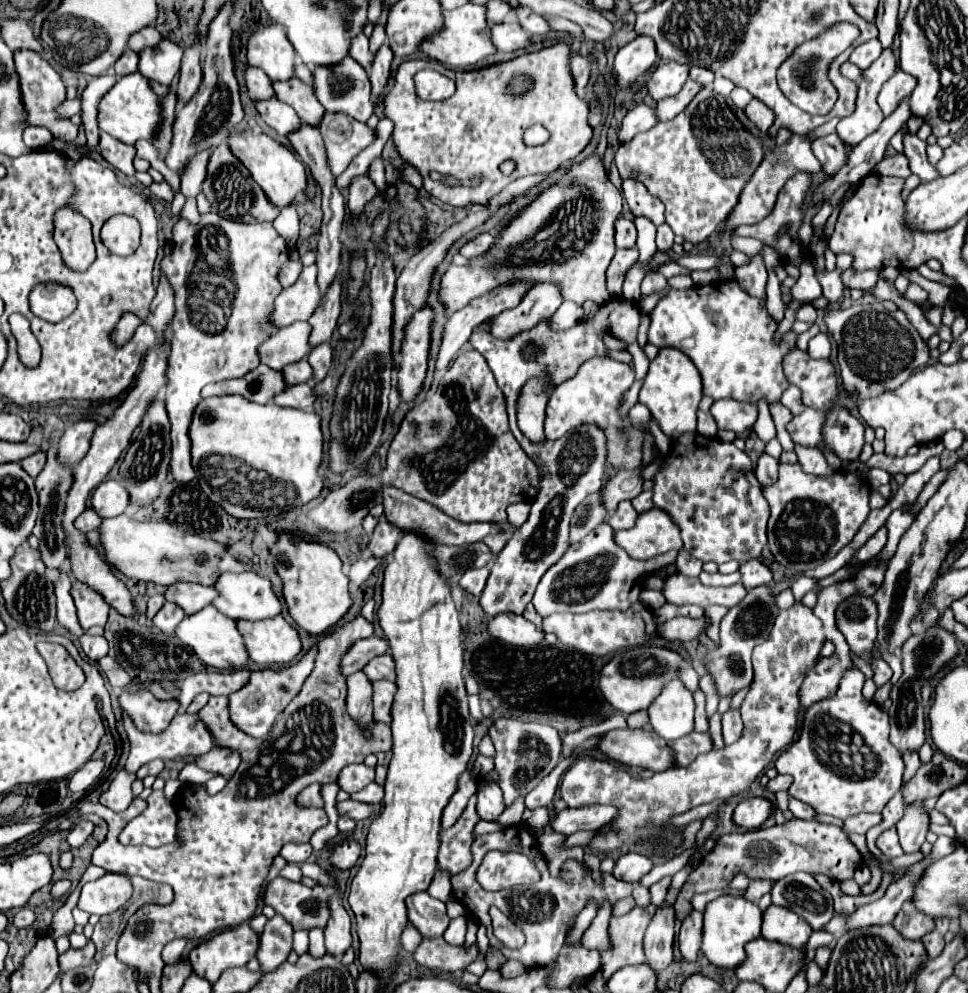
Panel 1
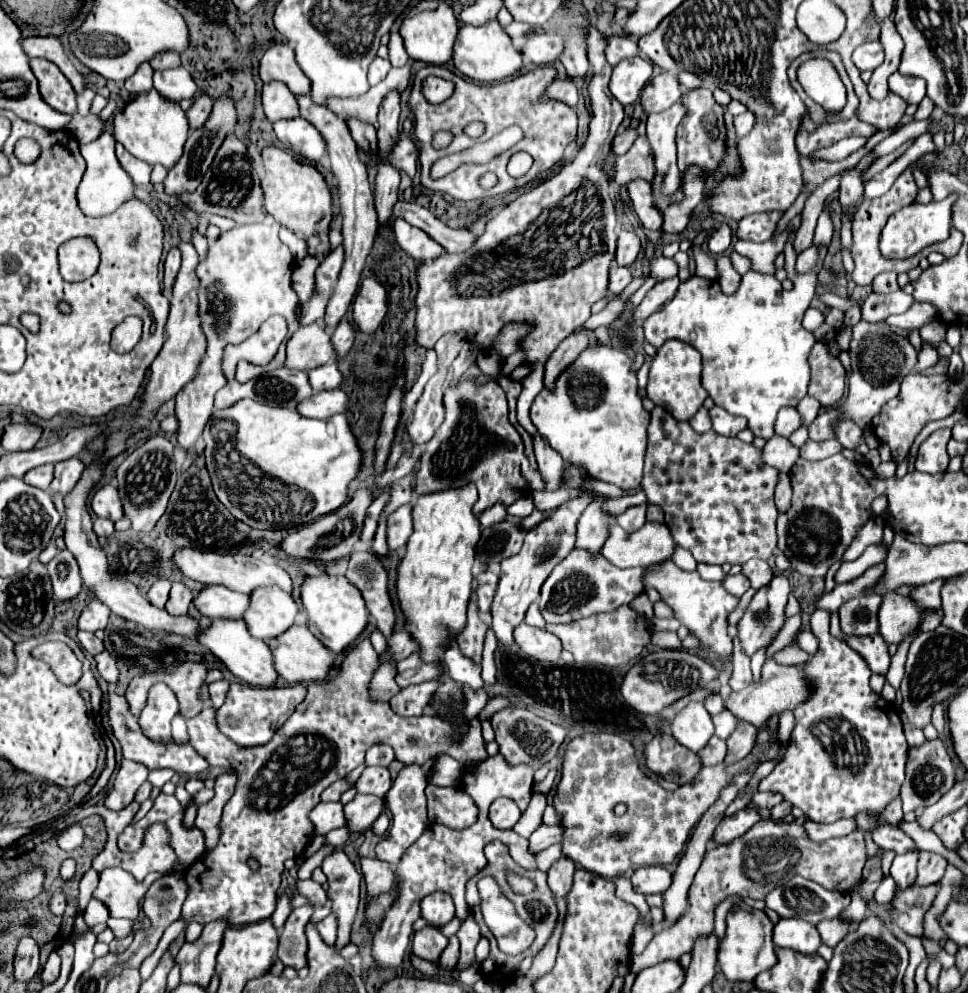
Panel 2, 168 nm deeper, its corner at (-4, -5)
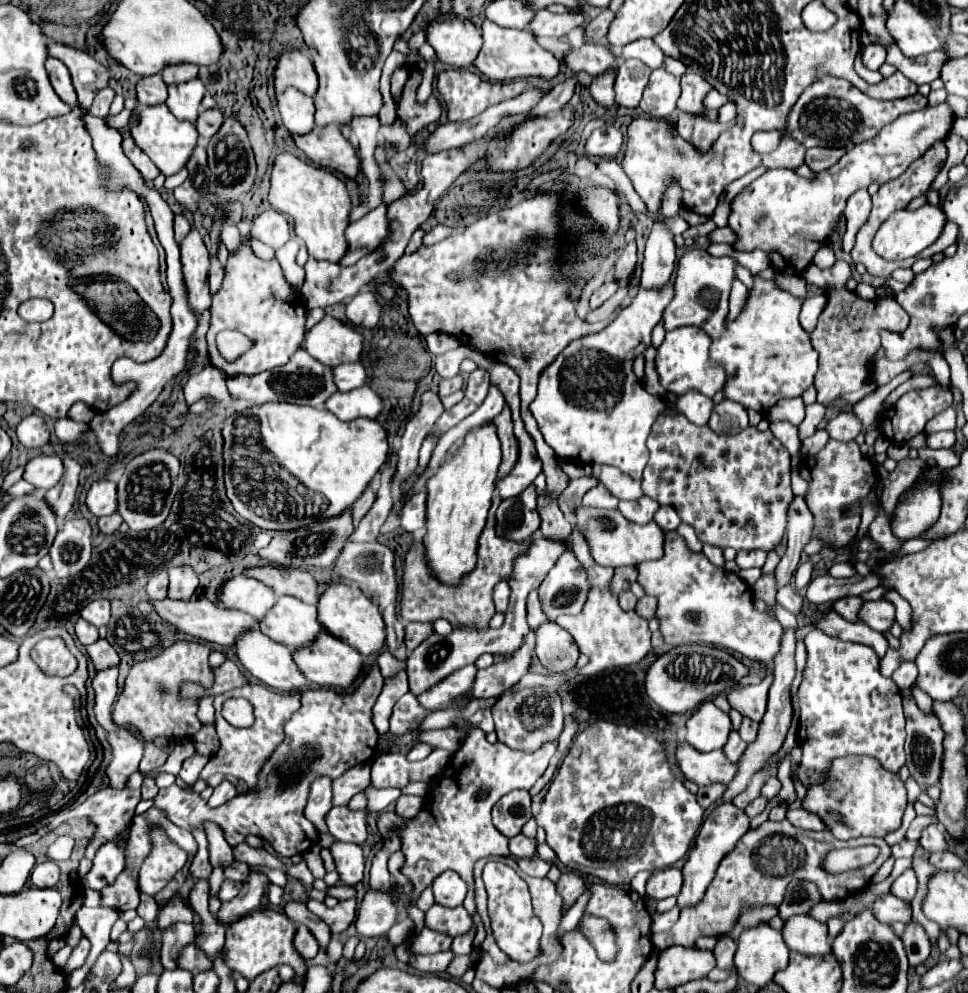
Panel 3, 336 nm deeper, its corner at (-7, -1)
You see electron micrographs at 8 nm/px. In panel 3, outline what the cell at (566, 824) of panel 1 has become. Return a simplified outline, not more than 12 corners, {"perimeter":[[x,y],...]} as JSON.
{"perimeter":[[524,834],[510,838],[508,850],[516,858],[532,858],[536,840]]}

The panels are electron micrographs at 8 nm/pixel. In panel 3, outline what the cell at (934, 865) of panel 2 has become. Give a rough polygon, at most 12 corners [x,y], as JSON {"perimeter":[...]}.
{"perimeter":[[940,822],[922,830],[920,844],[928,852],[946,850]]}

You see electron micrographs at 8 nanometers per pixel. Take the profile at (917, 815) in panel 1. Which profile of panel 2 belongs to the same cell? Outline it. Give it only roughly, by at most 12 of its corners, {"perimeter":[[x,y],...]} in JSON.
{"perimeter":[[919,850],[895,856],[891,876],[901,890],[913,884]]}

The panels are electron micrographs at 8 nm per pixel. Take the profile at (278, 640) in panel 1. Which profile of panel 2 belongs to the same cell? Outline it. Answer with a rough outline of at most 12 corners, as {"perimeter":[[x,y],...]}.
{"perimeter":[[293,624],[267,640],[279,678],[323,680],[331,652]]}

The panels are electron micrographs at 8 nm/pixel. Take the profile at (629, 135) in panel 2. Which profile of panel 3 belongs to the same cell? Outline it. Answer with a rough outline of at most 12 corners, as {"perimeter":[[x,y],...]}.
{"perimeter":[[604,126],[586,140],[586,152],[614,156],[624,138],[618,128]]}

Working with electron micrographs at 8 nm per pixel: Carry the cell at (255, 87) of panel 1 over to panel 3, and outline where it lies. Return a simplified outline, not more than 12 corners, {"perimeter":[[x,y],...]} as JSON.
{"perimeter":[[298,90],[278,94],[284,126],[308,134],[314,100]]}

